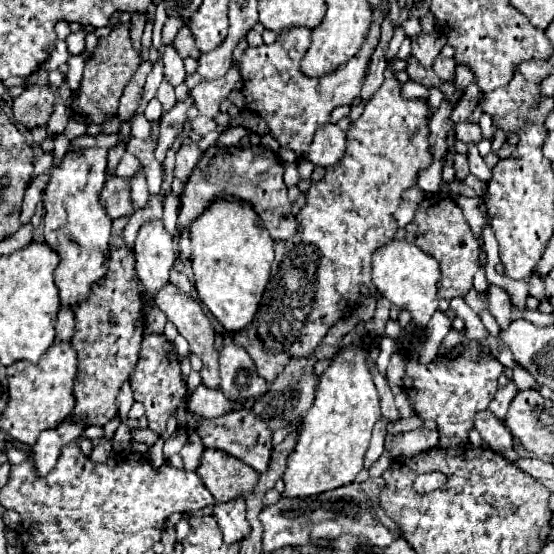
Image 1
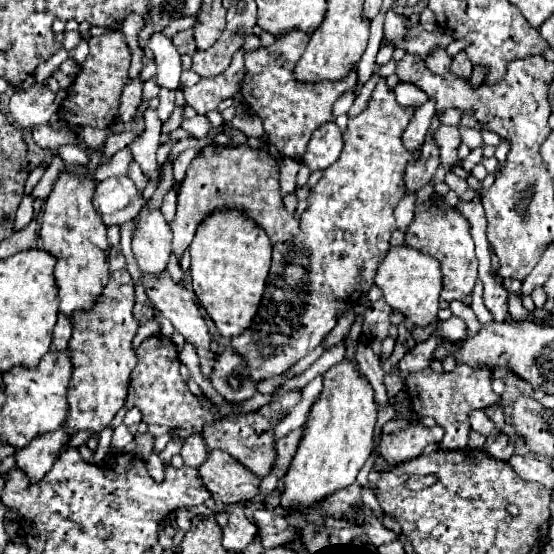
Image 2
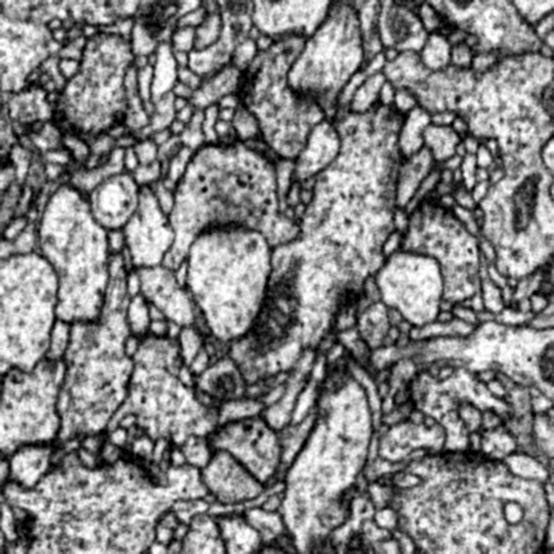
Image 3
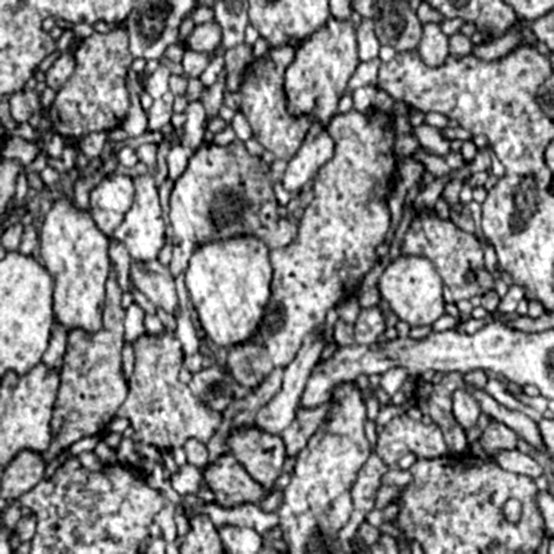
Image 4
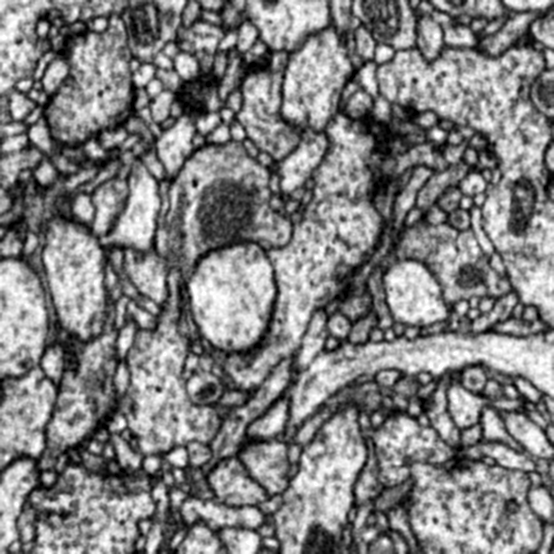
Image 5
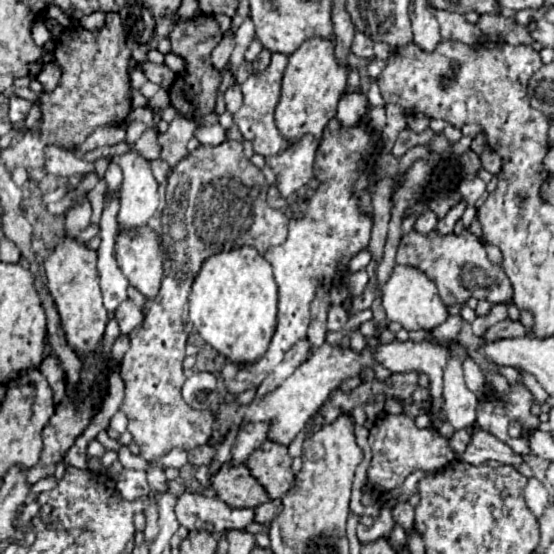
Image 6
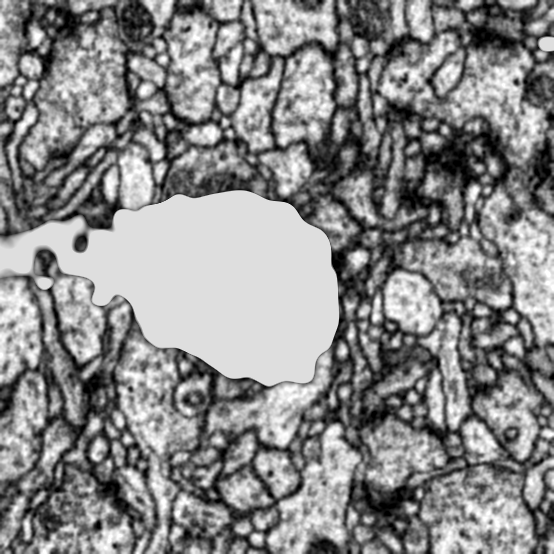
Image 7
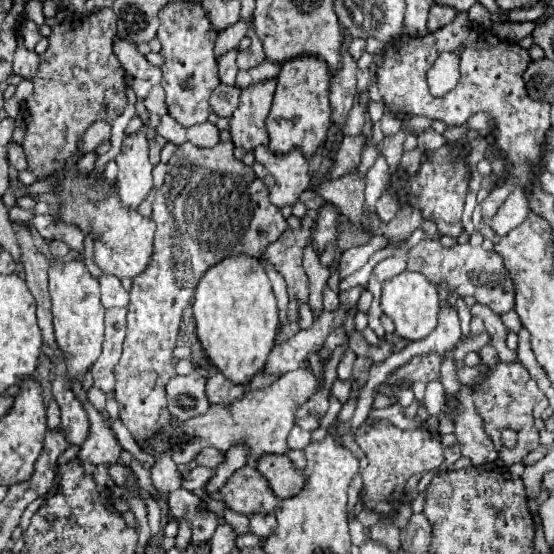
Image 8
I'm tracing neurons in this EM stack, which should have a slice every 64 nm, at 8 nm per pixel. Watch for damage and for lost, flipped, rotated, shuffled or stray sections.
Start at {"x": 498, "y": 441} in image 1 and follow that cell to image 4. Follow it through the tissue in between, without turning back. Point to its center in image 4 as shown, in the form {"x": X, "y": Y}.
{"x": 467, "y": 412}

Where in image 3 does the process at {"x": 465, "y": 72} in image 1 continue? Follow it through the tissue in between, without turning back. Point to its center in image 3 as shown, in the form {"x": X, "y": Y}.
{"x": 461, "y": 55}

